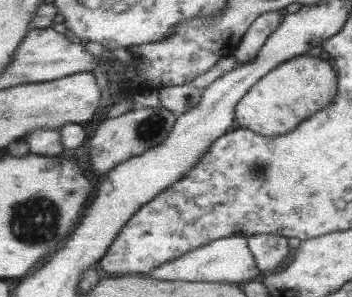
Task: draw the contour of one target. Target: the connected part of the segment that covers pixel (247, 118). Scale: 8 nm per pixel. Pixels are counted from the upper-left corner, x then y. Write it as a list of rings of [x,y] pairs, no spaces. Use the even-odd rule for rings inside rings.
[[[299,55],[272,68],[238,100],[233,116],[237,126],[261,136],[275,136],[289,132],[301,121],[331,103],[336,92],[336,75],[330,61]]]

